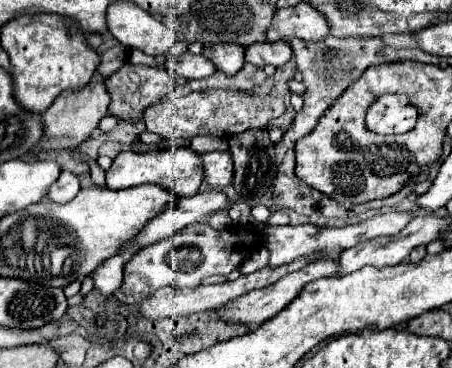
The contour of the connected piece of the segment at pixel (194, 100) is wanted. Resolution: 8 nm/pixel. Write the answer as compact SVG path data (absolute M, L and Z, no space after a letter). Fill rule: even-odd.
M199 90L191 92L183 98L171 98L157 104L151 104L143 120L147 130L159 134L167 140L189 140L197 134L213 134L213 136L235 136L249 128L269 128L275 118L285 114L285 104L273 96L253 96L249 92L239 90Z

